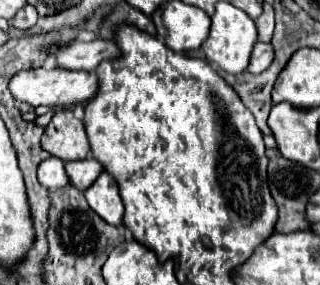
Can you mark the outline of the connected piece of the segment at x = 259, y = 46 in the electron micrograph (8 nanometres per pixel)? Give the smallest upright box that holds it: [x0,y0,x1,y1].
[246,42,272,74]

